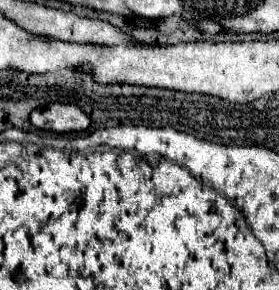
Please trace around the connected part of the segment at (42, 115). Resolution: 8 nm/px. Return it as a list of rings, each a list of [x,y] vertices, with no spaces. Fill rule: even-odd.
[[[50,104],[30,114],[30,120],[40,130],[50,132],[82,132],[90,126],[90,118],[76,104]]]

